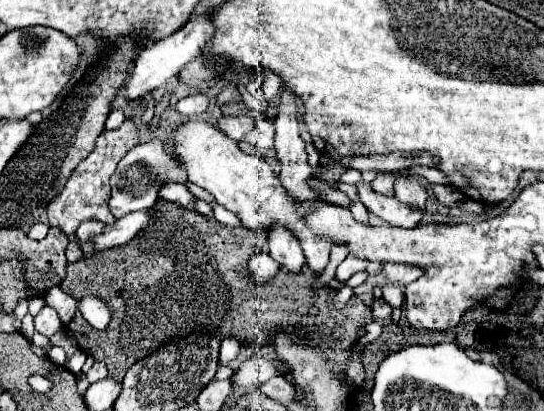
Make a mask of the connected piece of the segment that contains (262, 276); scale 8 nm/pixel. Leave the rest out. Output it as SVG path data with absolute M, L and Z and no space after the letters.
M259 252L251 258L249 268L251 268L251 276L255 276L259 284L263 284L263 280L269 280L279 270L279 264L275 264L267 252Z

